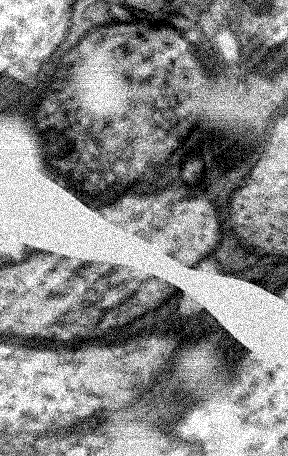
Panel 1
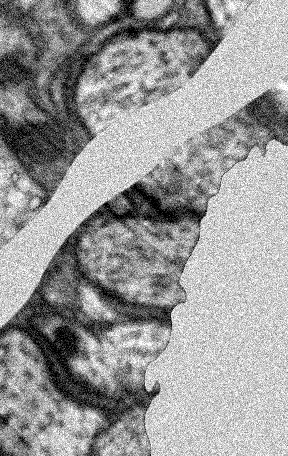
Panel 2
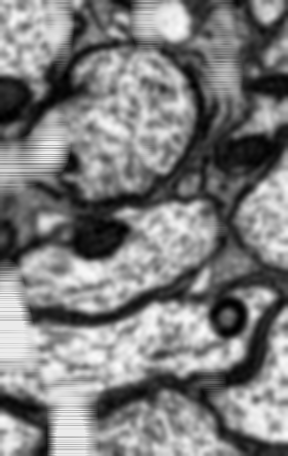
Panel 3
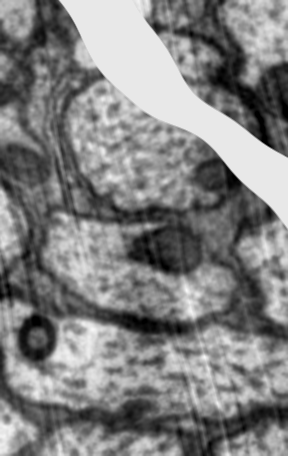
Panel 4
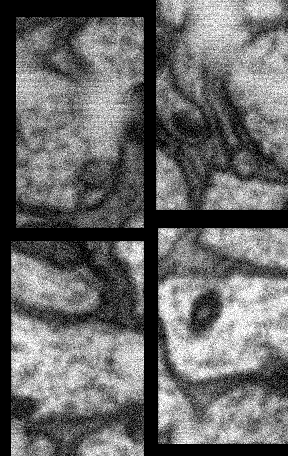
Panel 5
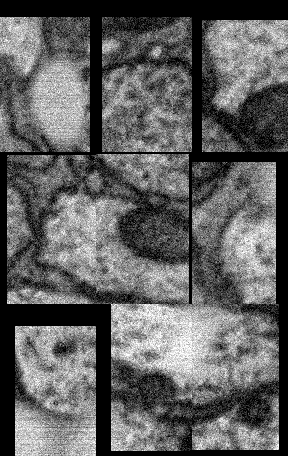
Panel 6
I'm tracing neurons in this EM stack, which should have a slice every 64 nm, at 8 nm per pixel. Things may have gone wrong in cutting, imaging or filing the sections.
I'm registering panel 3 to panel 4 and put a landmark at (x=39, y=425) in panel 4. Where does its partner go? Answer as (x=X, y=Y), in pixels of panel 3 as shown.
(x=225, y=403)

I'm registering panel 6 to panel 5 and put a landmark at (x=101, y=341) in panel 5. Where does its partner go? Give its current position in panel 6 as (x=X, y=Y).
(x=222, y=325)

